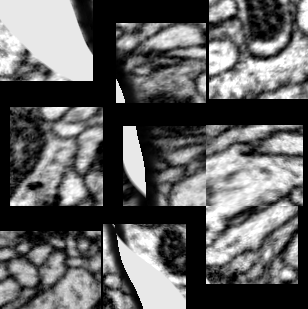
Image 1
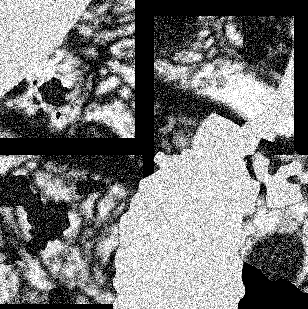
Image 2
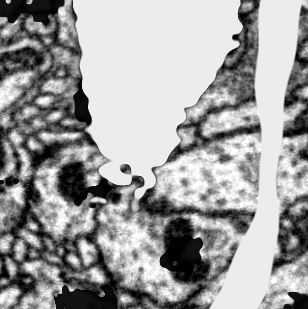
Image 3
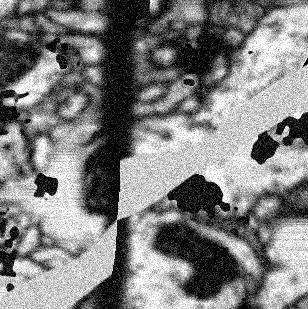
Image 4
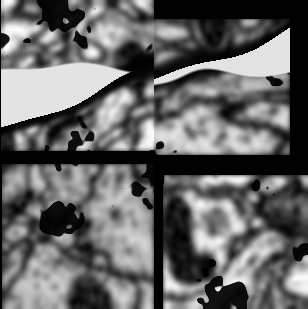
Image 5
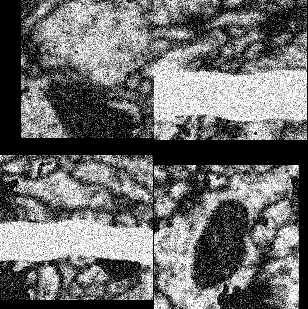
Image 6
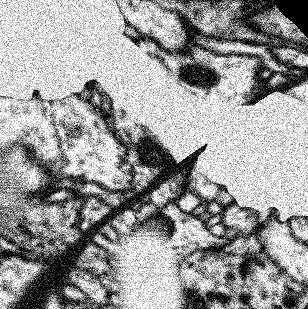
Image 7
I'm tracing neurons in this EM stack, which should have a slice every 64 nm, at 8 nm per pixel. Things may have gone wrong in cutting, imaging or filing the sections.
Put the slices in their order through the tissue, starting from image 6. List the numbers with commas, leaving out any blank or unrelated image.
6, 2, 4, 7, 3, 5, 1

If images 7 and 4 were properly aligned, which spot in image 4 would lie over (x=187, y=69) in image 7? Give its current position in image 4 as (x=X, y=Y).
(x=213, y=288)

